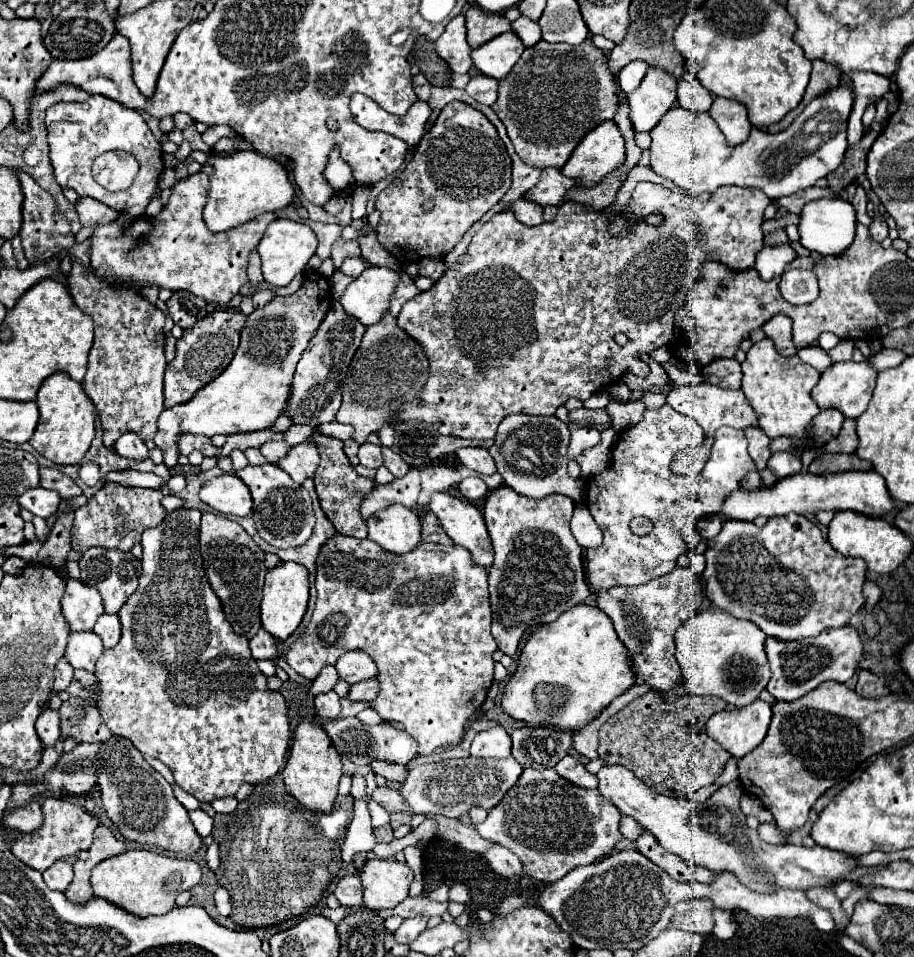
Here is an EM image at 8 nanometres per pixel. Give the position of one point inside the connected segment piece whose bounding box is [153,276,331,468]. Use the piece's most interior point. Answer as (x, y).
(251, 393)

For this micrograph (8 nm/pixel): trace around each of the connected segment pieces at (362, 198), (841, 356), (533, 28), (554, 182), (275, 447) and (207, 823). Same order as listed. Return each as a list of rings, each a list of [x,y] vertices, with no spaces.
[[[366,188],[363,192],[355,192],[352,196],[352,218],[361,218],[366,216],[366,204],[369,198],[369,188]]]
[[[841,340],[827,354],[829,354],[831,362],[841,362],[841,360],[851,360],[851,352],[853,352],[853,340]]]
[[[521,16],[519,20],[515,20],[515,22],[511,24],[511,30],[517,34],[517,38],[519,38],[525,46],[533,46],[533,44],[537,44],[537,42],[541,40],[541,30],[539,30],[537,22],[533,22],[533,20],[525,18],[525,16]]]
[[[545,168],[541,172],[541,180],[527,192],[531,202],[537,202],[539,206],[547,204],[559,204],[569,188],[577,186],[573,178],[567,178],[561,174],[559,168]]]
[[[269,440],[265,446],[259,448],[261,454],[267,458],[267,462],[277,462],[281,456],[285,456],[285,452],[289,450],[289,446],[285,446],[285,442],[281,440]]]
[[[193,810],[193,812],[189,812],[189,818],[191,818],[191,822],[193,822],[193,826],[195,826],[195,830],[197,830],[197,834],[199,834],[201,838],[205,838],[205,836],[211,834],[213,820],[211,820],[211,816],[207,816],[203,810]]]

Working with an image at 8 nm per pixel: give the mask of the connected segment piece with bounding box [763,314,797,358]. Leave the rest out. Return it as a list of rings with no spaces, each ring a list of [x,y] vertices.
[[[783,314],[773,316],[769,322],[765,322],[763,332],[767,338],[773,340],[775,350],[781,356],[789,358],[789,356],[797,354],[797,348],[793,346],[793,340],[791,340],[791,320],[787,316],[783,316]]]

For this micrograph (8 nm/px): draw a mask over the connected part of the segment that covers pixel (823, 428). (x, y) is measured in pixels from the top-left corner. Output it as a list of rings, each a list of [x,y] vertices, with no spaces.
[[[821,410],[813,418],[813,438],[819,442],[829,442],[839,434],[843,420],[845,416],[841,414],[841,410]]]

